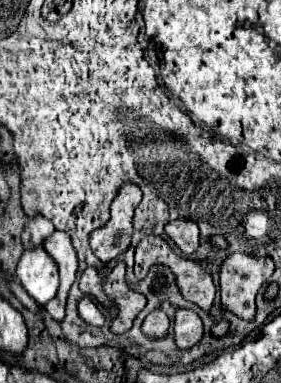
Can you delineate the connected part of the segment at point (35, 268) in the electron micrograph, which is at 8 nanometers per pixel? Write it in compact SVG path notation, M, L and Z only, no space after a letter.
M44 248L26 250L22 254L16 266L16 278L40 306L46 306L58 290L58 268Z

